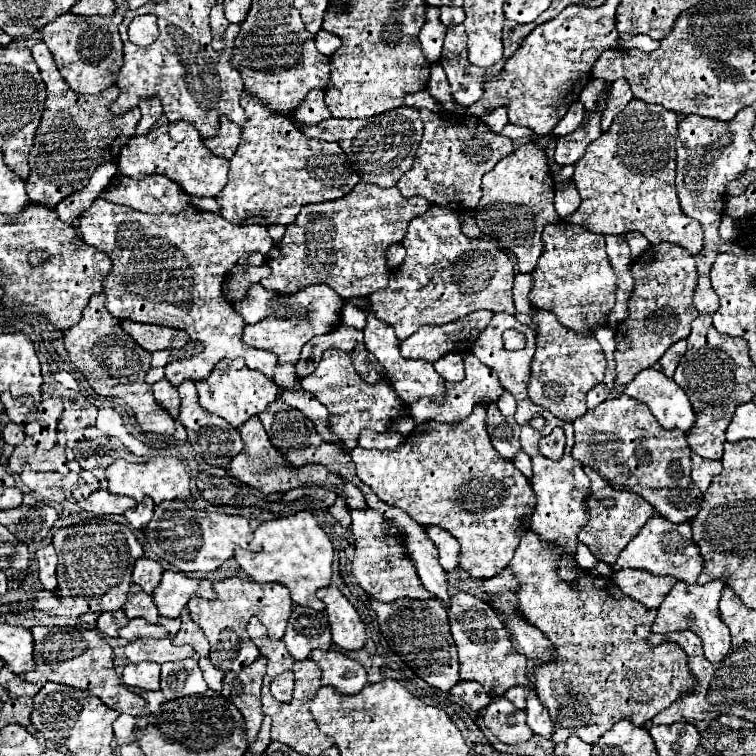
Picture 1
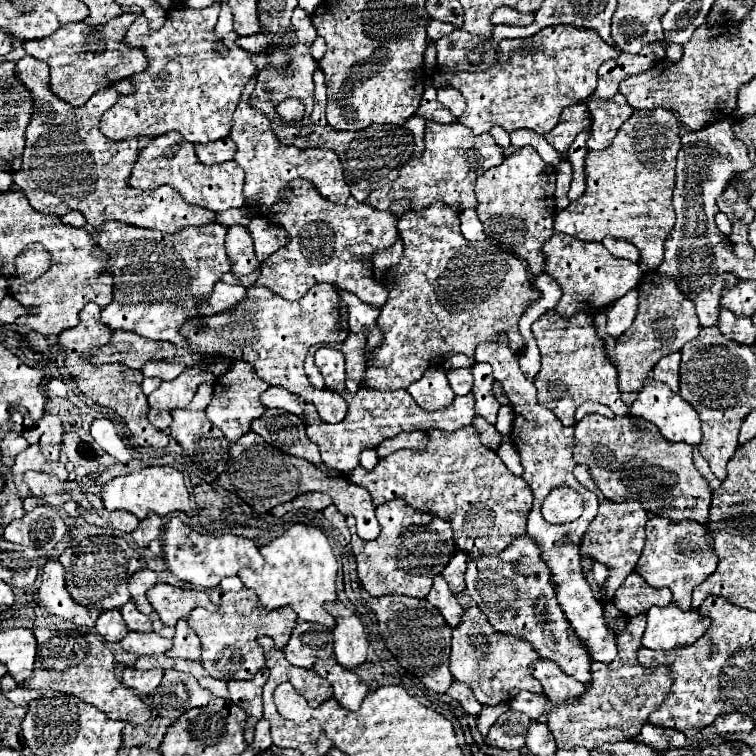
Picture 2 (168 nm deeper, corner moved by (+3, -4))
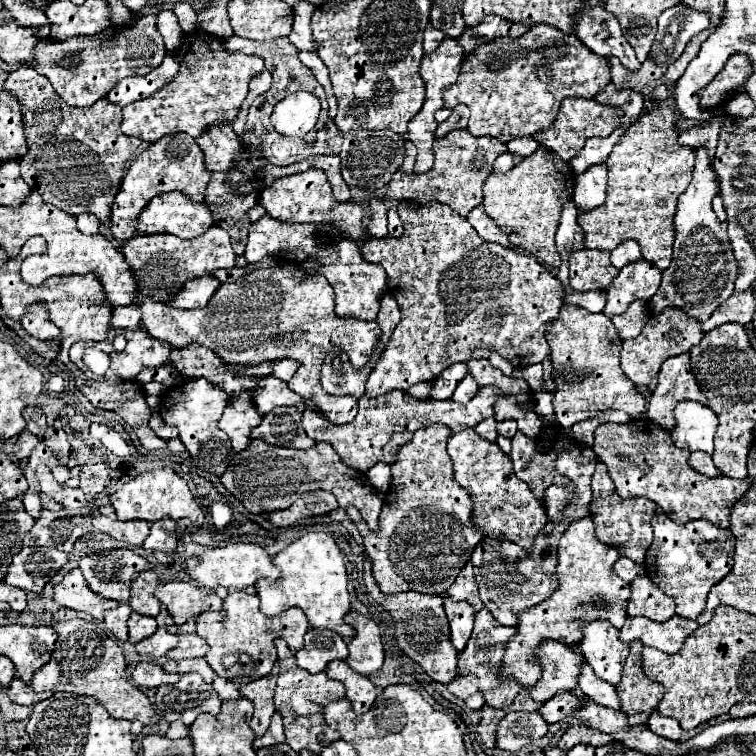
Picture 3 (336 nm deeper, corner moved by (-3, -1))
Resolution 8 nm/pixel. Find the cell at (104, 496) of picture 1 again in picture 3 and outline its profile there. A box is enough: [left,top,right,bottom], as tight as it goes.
[91,515,151,547]

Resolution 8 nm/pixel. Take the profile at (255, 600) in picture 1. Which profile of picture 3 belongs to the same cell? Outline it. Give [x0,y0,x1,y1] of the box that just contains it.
[197,591,309,683]

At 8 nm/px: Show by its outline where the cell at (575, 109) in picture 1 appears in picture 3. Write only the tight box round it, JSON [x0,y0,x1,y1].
[533,97,619,161]

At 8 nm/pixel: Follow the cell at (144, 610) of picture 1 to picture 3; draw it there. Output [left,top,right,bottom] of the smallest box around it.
[129,613,157,641]

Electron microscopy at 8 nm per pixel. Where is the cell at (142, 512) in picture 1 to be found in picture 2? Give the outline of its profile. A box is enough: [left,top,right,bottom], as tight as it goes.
[131,514,163,548]

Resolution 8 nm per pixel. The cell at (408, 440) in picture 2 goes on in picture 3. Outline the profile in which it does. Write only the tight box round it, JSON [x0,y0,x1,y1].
[347,423,483,595]

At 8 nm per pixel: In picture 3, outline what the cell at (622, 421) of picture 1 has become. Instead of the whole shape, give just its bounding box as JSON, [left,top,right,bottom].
[593,417,747,527]

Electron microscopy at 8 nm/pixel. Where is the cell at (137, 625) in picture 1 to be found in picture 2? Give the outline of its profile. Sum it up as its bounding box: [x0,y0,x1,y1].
[121,632,173,656]

